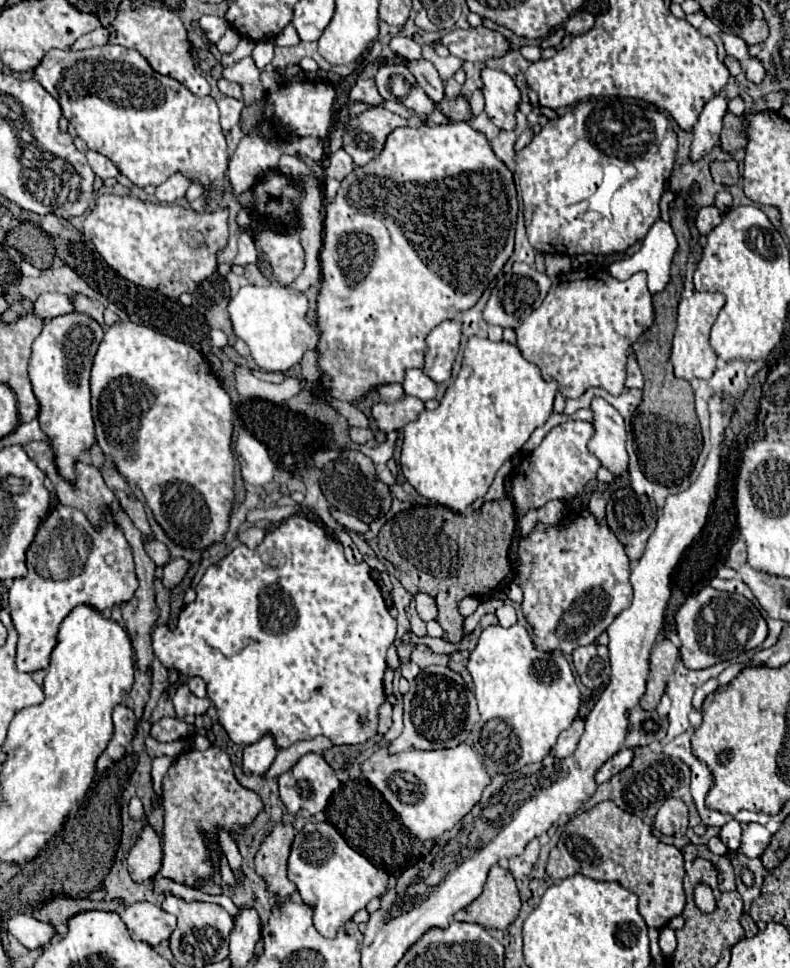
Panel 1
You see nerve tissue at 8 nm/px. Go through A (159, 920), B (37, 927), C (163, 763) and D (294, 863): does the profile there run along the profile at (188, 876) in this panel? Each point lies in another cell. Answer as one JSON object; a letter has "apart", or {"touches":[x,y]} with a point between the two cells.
{"A":"apart","B":"apart","C":{"touches":[163,777]},"D":"apart"}

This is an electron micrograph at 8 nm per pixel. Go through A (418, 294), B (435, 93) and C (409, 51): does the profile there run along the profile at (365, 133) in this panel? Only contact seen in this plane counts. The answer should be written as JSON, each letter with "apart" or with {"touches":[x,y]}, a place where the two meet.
{"A":{"touches":[383,146]},"B":"apart","C":"apart"}

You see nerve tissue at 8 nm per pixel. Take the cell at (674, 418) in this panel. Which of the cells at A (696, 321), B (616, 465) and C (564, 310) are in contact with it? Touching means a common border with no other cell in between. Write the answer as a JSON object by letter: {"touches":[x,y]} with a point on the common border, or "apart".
{"A":{"touches":[676,315]},"B":{"touches":[624,424]},"C":{"touches":[597,386]}}

